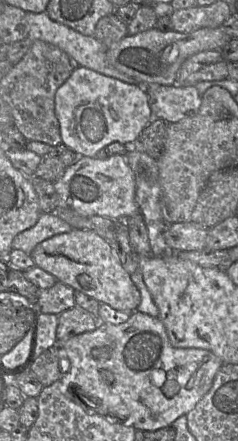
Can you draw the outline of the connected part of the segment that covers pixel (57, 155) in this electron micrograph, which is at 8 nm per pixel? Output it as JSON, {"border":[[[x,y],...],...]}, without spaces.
{"border":[[[61,143],[41,157],[34,176],[53,183],[60,179],[66,169],[75,164],[80,157],[82,156]]]}

